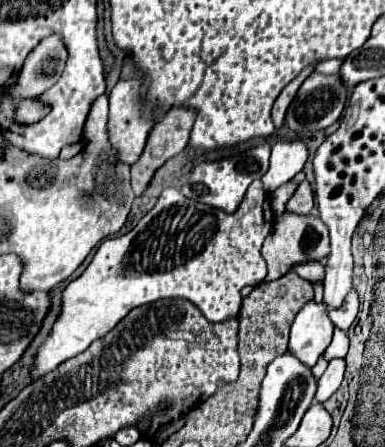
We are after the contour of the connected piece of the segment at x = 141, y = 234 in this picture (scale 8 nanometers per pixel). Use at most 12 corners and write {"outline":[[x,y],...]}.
{"outline":[[260,181],[234,213],[164,189],[62,291],[30,377],[134,307],[238,317],[266,277]]}

